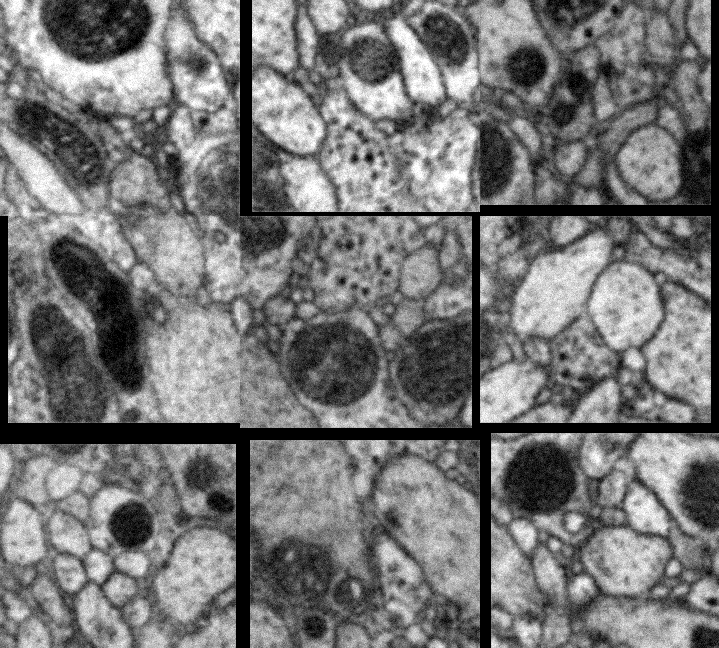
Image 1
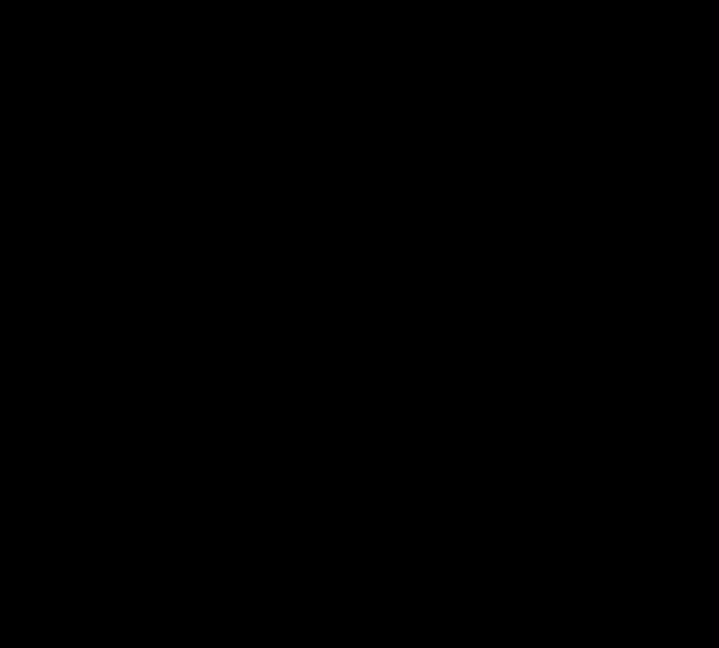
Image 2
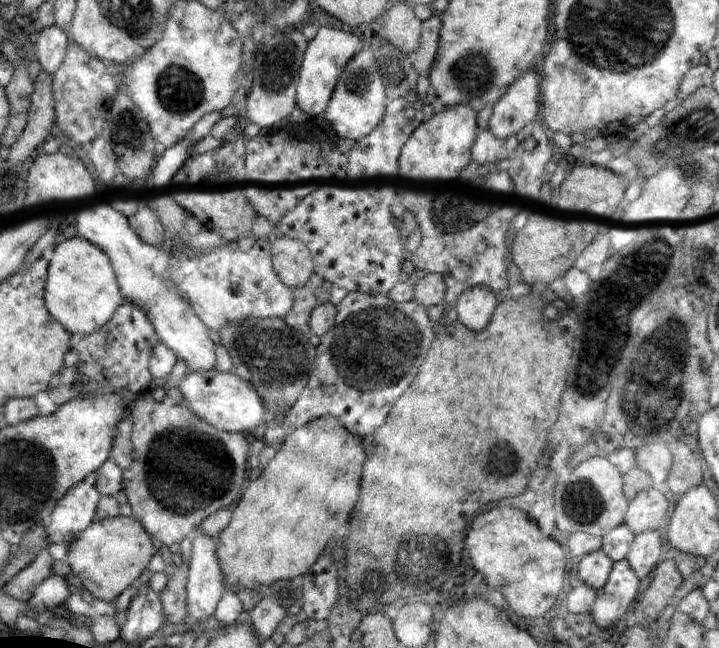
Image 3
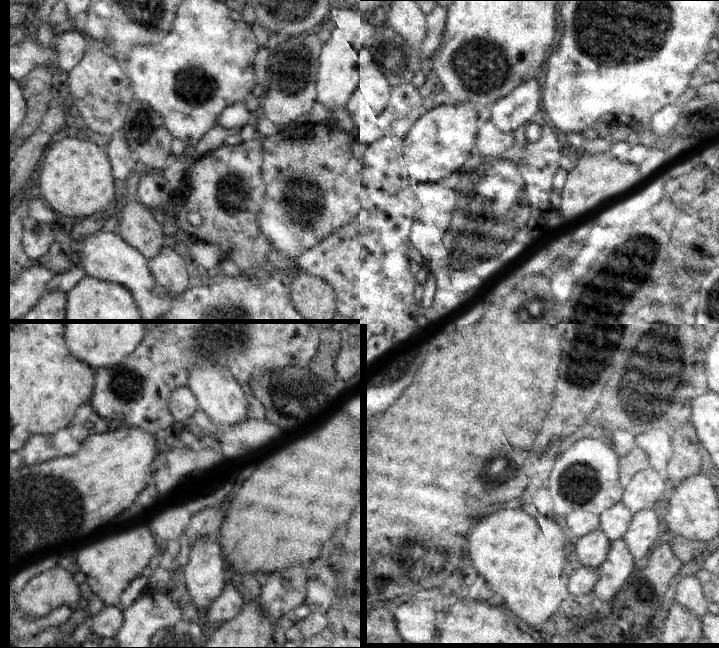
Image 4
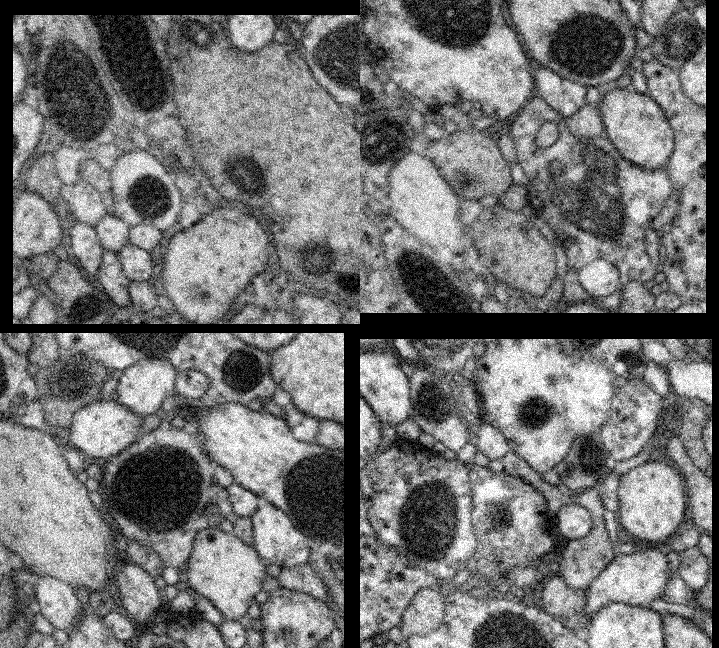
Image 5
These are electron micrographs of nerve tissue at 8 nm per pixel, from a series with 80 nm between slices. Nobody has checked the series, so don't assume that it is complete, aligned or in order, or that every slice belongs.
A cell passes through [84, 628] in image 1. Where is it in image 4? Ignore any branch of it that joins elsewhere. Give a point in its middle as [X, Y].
[618, 569]

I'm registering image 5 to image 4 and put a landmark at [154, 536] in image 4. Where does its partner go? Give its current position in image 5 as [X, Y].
[187, 560]

